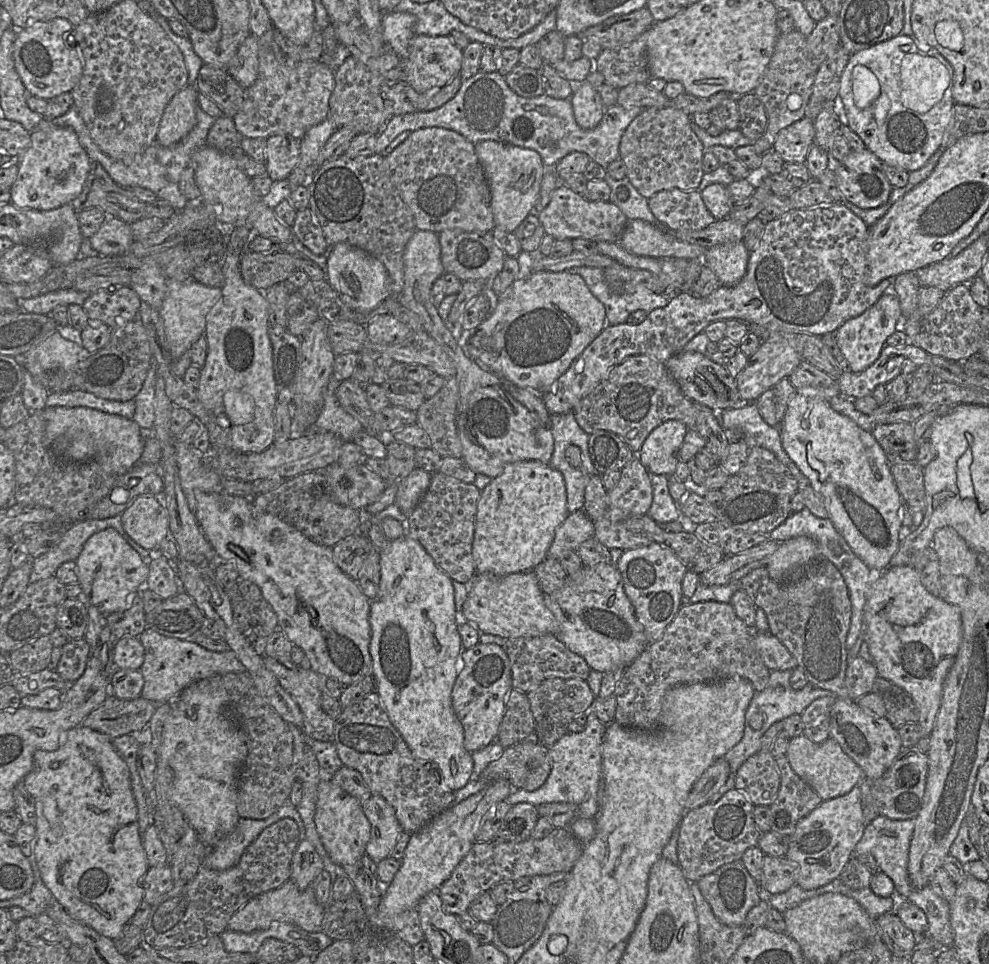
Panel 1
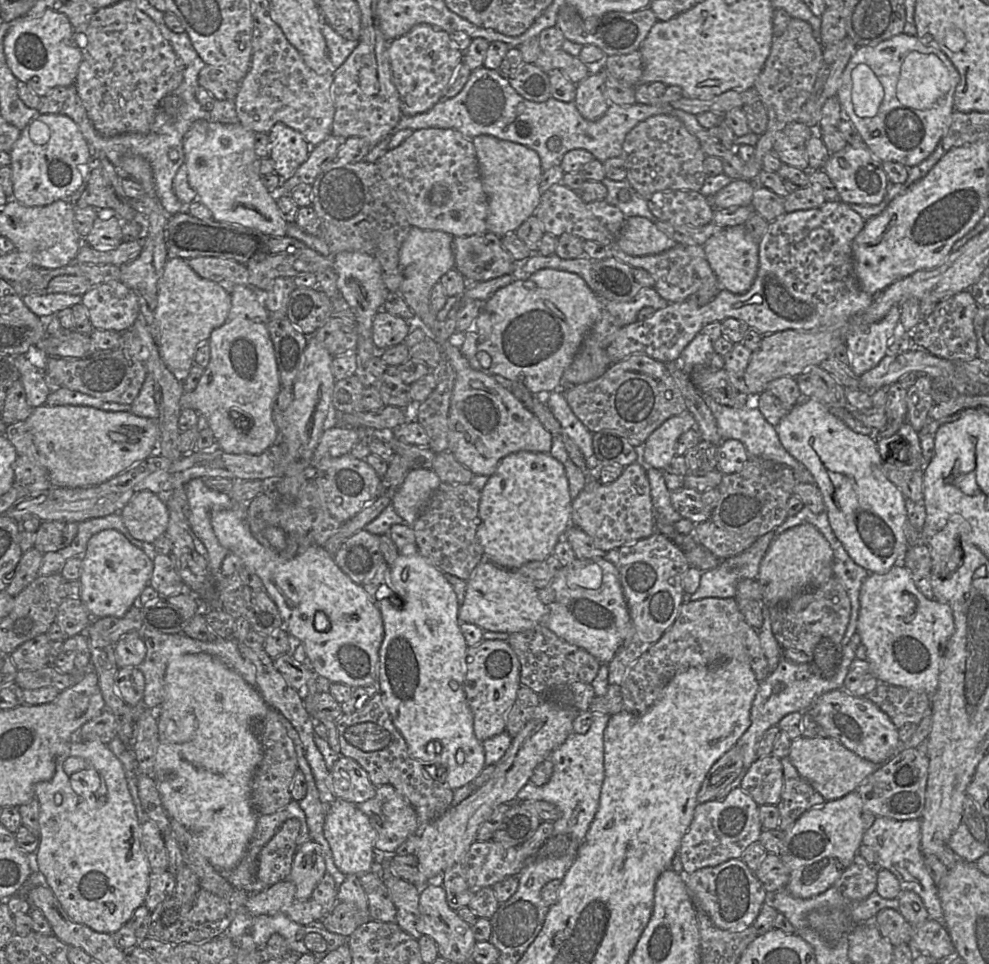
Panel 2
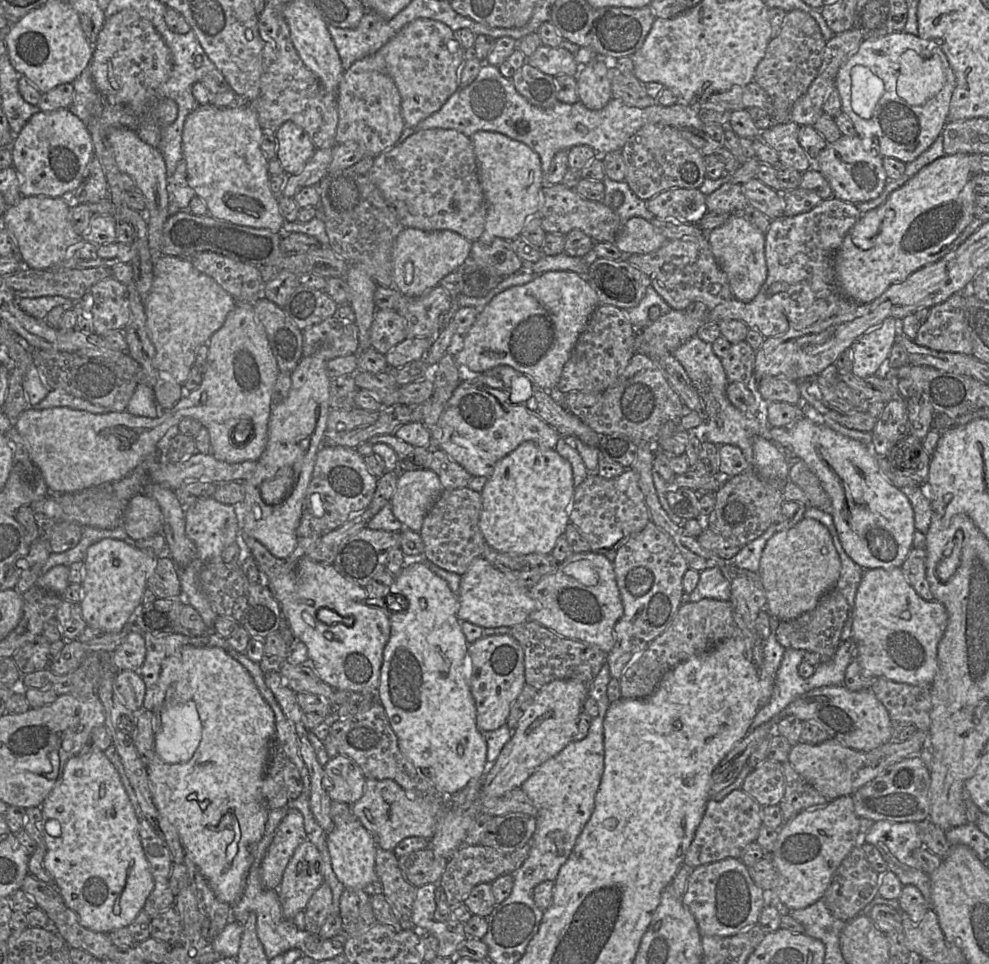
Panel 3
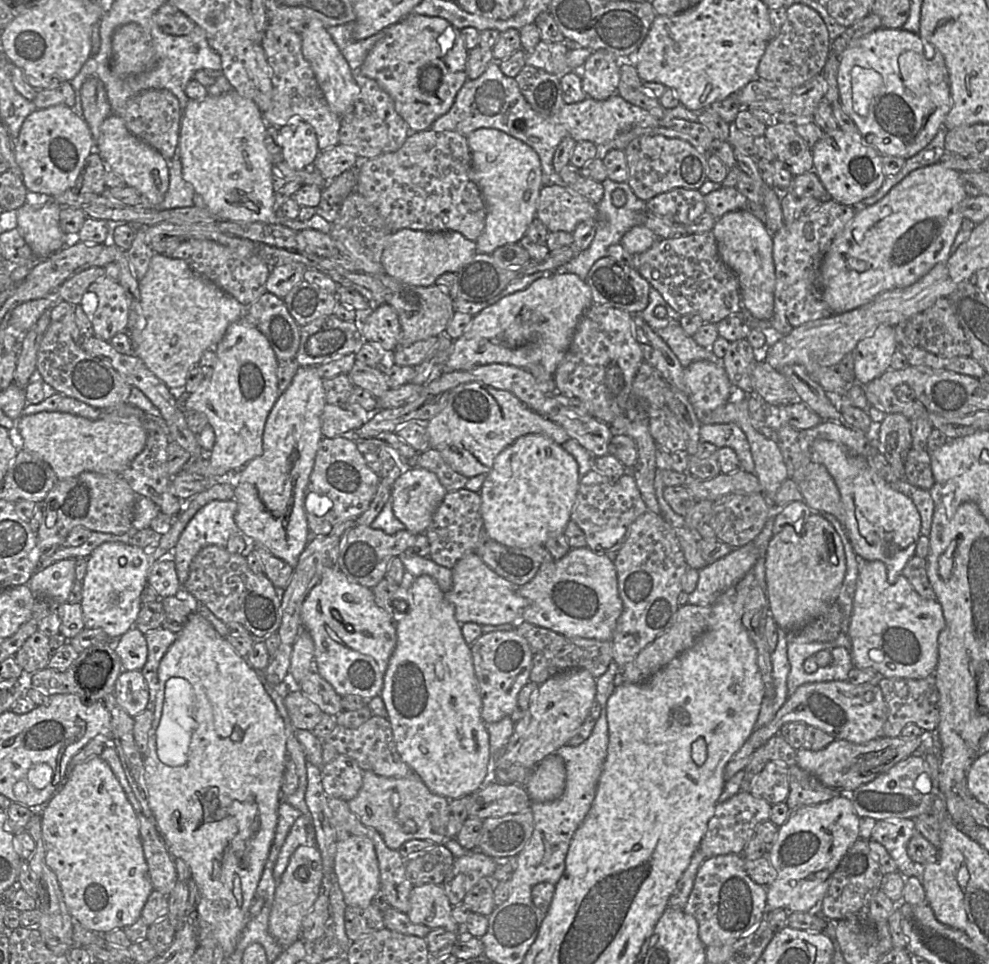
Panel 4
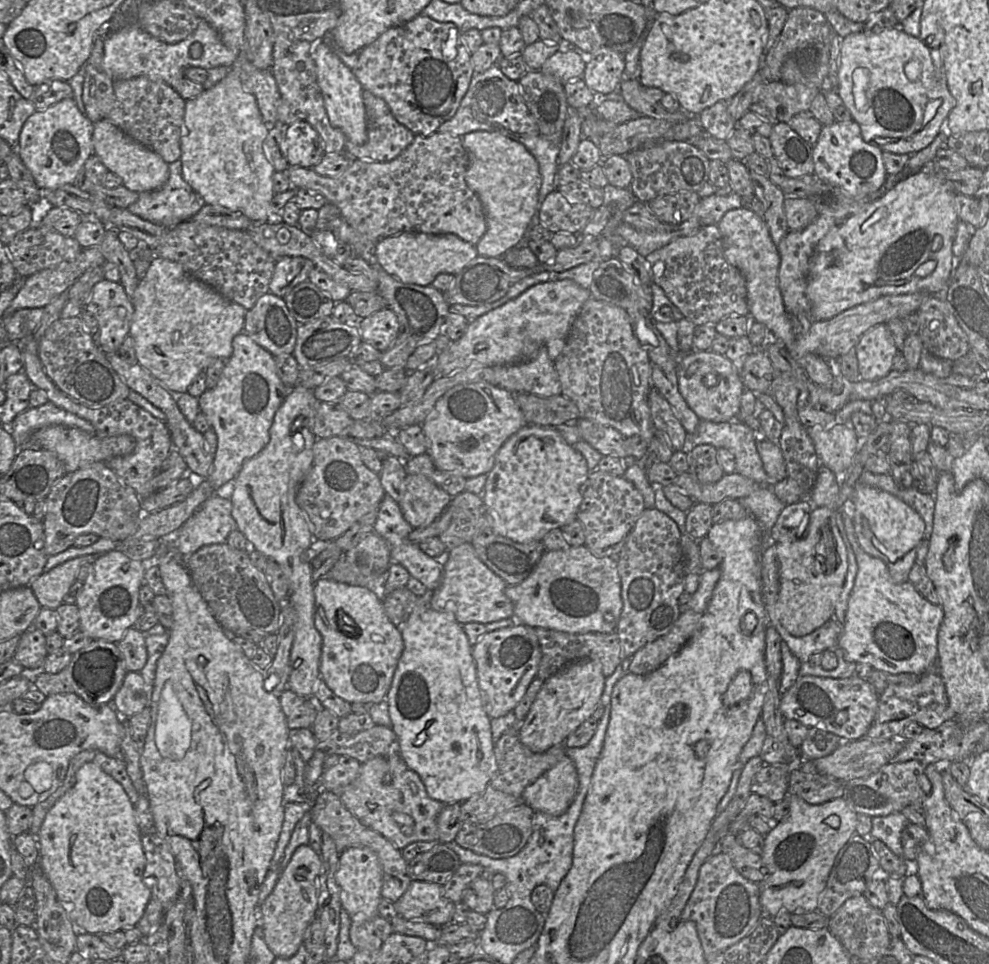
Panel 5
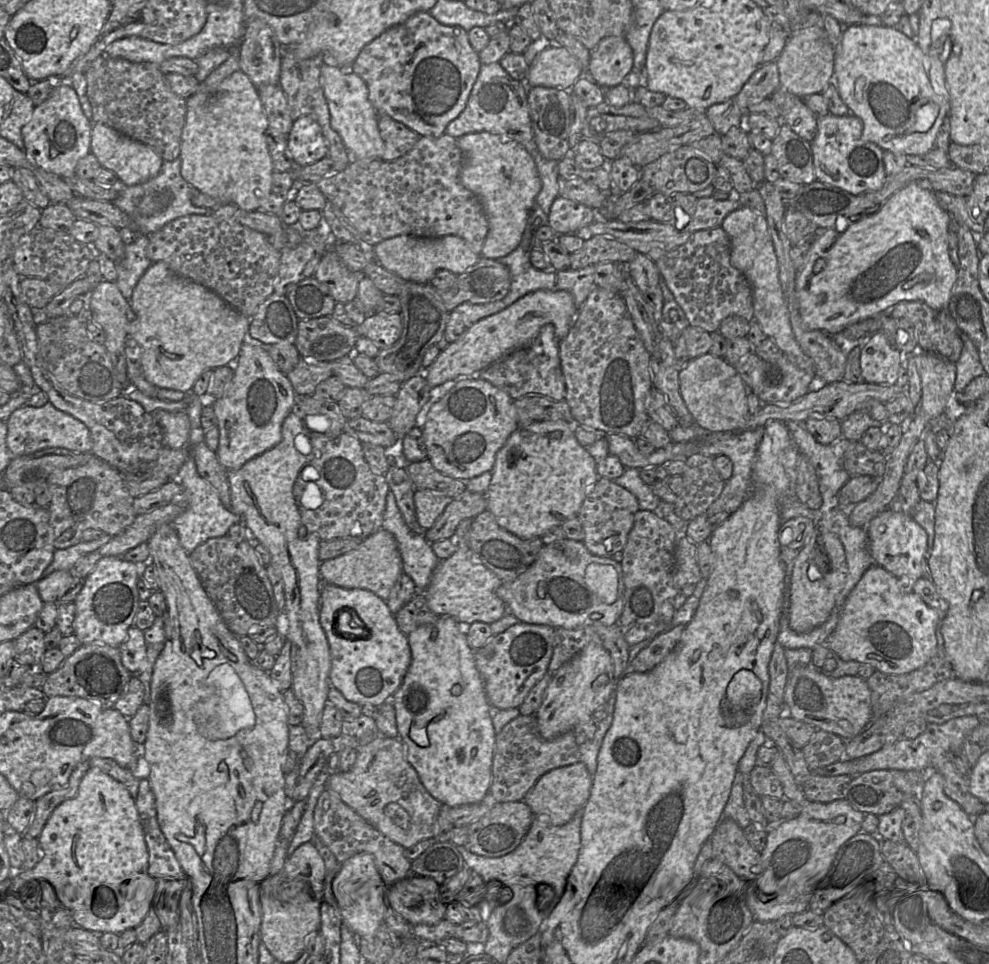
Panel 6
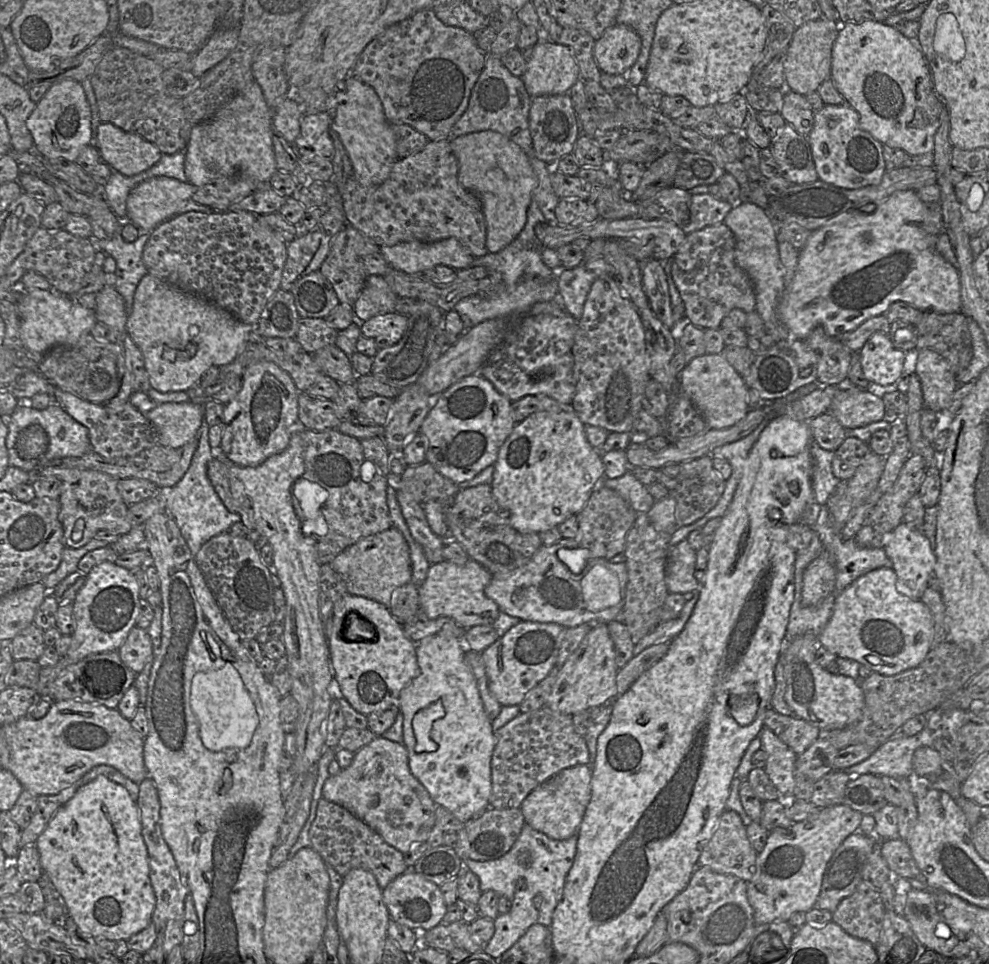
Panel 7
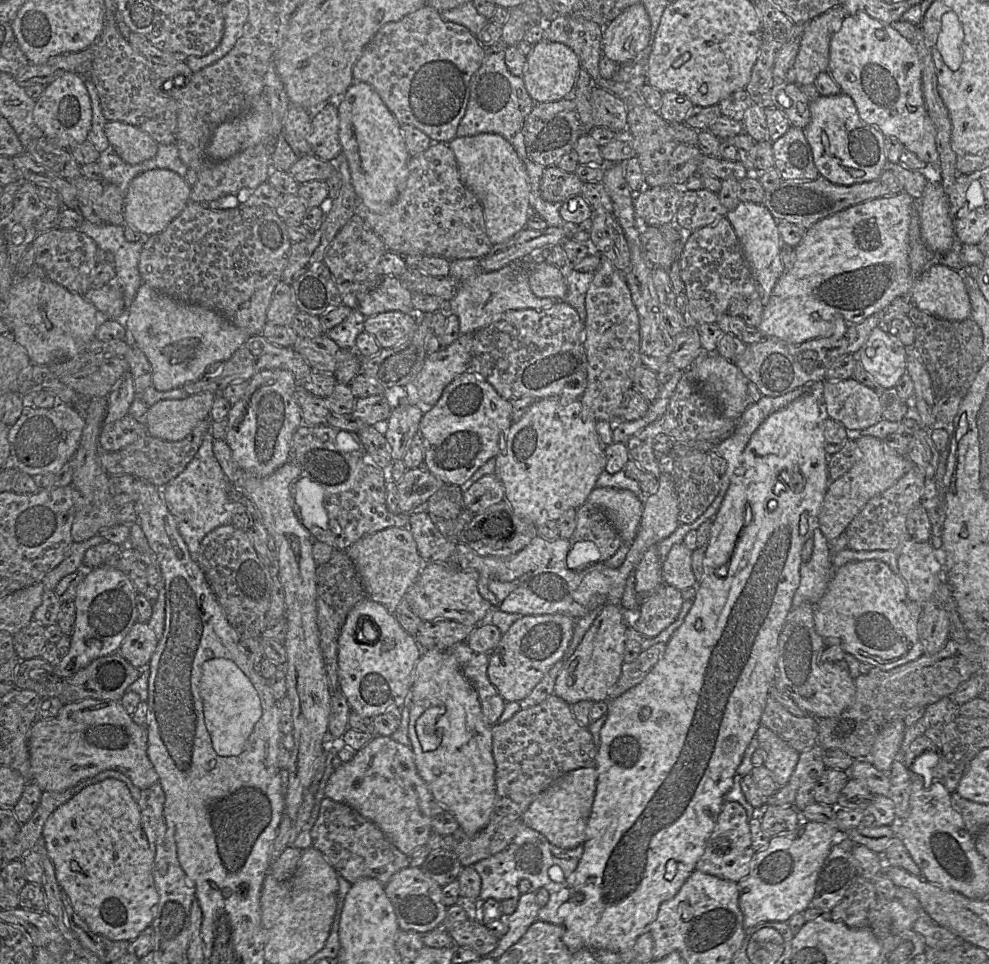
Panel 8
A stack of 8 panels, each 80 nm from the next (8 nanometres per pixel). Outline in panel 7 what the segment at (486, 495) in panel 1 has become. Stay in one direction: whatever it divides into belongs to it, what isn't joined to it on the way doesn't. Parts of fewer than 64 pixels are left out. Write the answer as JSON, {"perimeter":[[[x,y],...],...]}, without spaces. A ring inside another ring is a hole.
{"perimeter":[[[570,404],[566,410],[536,412],[516,423],[499,450],[491,487],[499,510],[508,512],[509,523],[515,530],[540,533],[558,527],[570,516],[579,514],[593,491],[603,484],[604,478],[602,455],[588,442],[585,425]]]}

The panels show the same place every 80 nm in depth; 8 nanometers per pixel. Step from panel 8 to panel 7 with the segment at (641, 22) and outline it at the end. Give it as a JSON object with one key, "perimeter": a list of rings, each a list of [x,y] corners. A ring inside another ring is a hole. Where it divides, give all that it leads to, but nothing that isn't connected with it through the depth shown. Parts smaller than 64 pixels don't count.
{"perimeter":[[[616,23],[607,28],[595,42],[593,56],[601,72],[623,75],[636,62],[640,49],[641,38],[637,32]]]}

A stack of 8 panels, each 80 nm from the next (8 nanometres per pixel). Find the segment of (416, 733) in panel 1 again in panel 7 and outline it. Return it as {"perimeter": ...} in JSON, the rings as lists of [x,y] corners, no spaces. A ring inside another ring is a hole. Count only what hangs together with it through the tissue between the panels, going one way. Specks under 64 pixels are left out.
{"perimeter":[[[440,632],[416,643],[419,674],[401,691],[397,706],[403,714],[404,745],[413,776],[426,788],[437,806],[467,823],[490,808],[491,760],[495,748],[492,721],[485,712],[476,679],[465,660],[462,639],[445,638]]]}

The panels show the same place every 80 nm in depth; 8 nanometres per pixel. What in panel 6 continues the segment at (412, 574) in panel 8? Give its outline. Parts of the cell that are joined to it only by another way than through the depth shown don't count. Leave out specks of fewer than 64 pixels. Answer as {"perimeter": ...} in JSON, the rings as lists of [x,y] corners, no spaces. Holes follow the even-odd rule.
{"perimeter":[[[383,529],[363,540],[355,550],[320,564],[320,577],[325,583],[347,589],[369,590],[384,601],[403,572],[397,541],[392,533]]]}

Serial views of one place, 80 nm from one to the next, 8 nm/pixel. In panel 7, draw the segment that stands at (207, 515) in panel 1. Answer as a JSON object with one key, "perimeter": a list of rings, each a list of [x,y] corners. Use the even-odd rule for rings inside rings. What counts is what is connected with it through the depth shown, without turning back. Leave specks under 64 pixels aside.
{"perimeter":[[[345,595],[335,604],[331,618],[324,624],[324,631],[328,639],[337,694],[365,716],[397,705],[401,691],[419,674],[416,643],[406,637],[389,608],[377,601],[362,596]],[[347,616],[352,616],[352,620],[362,628],[357,632],[370,631],[373,638],[365,640],[357,635],[350,637],[352,634],[344,634]]]}

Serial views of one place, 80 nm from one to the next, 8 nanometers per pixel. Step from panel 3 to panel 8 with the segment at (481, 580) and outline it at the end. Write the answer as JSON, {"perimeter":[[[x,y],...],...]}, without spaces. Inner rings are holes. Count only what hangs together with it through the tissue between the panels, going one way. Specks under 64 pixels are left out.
{"perimeter":[[[424,563],[418,578],[403,599],[407,600],[422,621],[448,619],[465,625],[482,626],[490,623],[489,616],[496,609],[479,594],[478,579],[477,571],[465,572],[444,564]]]}

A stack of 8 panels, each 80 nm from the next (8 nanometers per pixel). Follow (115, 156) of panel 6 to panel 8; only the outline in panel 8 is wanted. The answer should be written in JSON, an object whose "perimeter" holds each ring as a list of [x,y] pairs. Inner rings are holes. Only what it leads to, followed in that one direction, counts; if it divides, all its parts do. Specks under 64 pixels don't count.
{"perimeter":[[[107,120],[104,132],[117,155],[129,164],[137,164],[153,157],[157,142],[140,128],[118,120]]]}

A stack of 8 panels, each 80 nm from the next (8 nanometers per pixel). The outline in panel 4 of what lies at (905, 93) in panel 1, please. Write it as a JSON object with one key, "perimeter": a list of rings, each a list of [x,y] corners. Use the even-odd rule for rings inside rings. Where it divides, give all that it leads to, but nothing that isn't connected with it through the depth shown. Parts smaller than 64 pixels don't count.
{"perimeter":[[[913,51],[903,52],[898,58],[898,64],[905,88],[915,95],[923,95],[926,93],[931,84],[928,83],[928,69],[922,63],[920,56]]]}

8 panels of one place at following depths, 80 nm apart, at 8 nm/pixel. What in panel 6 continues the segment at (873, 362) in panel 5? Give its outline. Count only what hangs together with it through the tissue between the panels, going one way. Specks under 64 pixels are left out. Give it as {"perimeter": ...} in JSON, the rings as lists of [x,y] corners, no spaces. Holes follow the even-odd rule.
{"perimeter":[[[877,331],[860,346],[860,368],[865,382],[877,385],[896,384],[901,365],[906,365],[910,354],[894,348],[886,335]]]}

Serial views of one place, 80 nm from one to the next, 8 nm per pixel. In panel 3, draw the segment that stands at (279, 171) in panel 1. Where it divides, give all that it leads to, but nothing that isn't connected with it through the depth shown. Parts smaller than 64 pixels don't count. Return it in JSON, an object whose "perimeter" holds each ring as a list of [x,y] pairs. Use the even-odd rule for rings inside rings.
{"perimeter":[[[286,121],[275,135],[278,141],[276,158],[286,175],[300,172],[316,150],[307,132],[292,121]]]}

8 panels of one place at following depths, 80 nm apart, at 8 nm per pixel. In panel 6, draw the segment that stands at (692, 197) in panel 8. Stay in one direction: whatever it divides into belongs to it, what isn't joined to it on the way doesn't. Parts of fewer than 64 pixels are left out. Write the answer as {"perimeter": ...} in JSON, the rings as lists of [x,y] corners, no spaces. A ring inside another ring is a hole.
{"perimeter":[[[728,193],[729,199],[717,200],[713,196],[698,198],[691,221],[683,229],[693,233],[706,228],[721,226],[723,219],[732,211],[741,207],[734,193]]]}

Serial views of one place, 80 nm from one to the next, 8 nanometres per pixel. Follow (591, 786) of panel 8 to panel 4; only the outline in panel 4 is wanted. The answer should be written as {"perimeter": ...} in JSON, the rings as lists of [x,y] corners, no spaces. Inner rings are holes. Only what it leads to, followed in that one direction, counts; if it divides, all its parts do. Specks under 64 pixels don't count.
{"perimeter":[[[556,753],[548,755],[534,768],[525,790],[532,802],[550,802],[562,796],[566,788],[566,767]]]}

